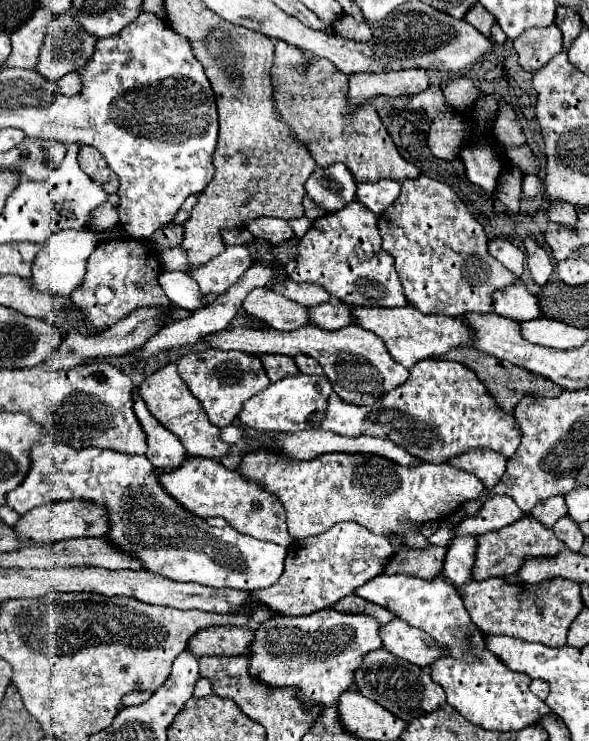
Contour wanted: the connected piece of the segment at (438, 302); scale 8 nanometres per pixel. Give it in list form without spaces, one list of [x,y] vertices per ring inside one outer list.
[[[425,175],[417,179],[405,179],[401,183],[399,199],[379,215],[379,231],[383,237],[383,249],[395,257],[395,269],[405,289],[407,301],[421,313],[461,317],[461,313],[489,313],[491,293],[503,289],[515,281],[515,277],[497,263],[485,245],[485,231],[467,211],[459,195],[441,181],[433,181]]]

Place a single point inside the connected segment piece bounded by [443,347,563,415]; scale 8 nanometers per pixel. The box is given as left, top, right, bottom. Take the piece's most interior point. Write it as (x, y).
(507, 383)

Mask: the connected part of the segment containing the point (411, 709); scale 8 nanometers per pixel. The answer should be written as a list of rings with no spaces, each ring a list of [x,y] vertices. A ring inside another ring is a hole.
[[[383,647],[365,655],[363,667],[355,673],[355,683],[359,685],[359,689],[365,697],[383,705],[387,711],[391,711],[393,715],[401,717],[407,723],[413,717],[431,713],[433,709],[439,709],[445,703],[445,691],[441,689],[441,685],[433,683],[431,677],[421,667],[393,657]]]

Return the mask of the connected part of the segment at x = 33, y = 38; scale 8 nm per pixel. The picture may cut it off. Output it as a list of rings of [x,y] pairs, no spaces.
[[[41,7],[23,27],[13,31],[13,51],[9,55],[9,61],[5,61],[1,69],[11,69],[11,67],[35,69],[47,23],[49,23],[49,13],[45,7]]]

